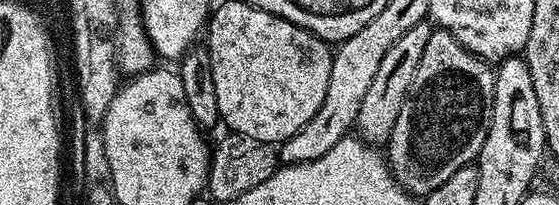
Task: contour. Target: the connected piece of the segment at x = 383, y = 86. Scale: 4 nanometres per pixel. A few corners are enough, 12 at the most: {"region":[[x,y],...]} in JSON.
{"region":[[434,23],[415,24],[383,56],[356,133],[388,143]]}

